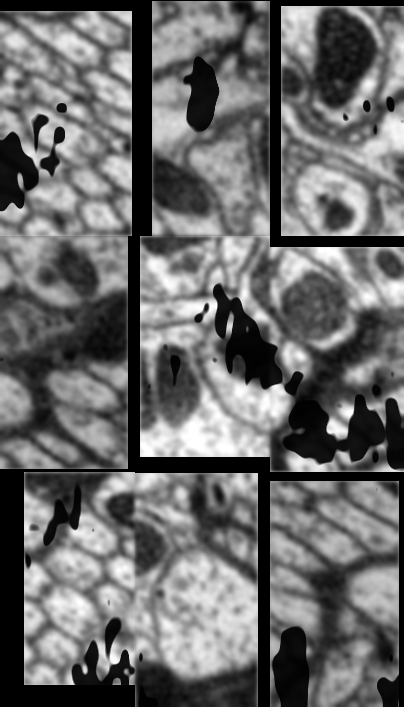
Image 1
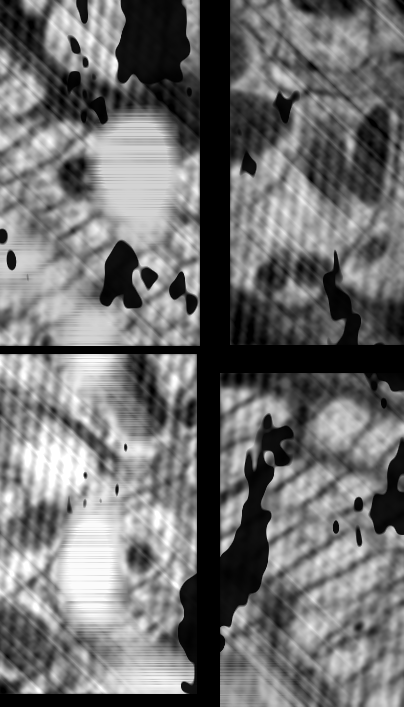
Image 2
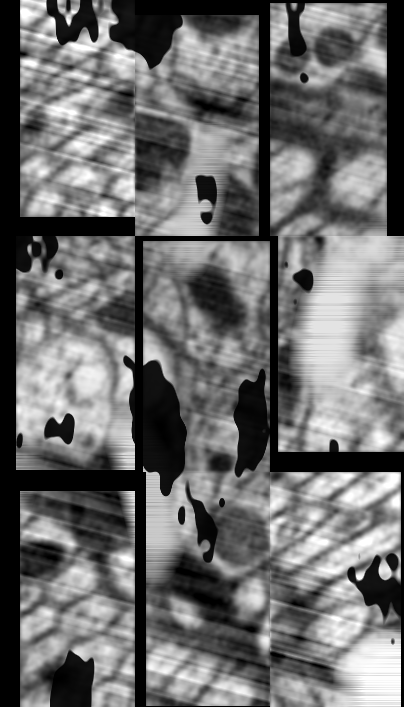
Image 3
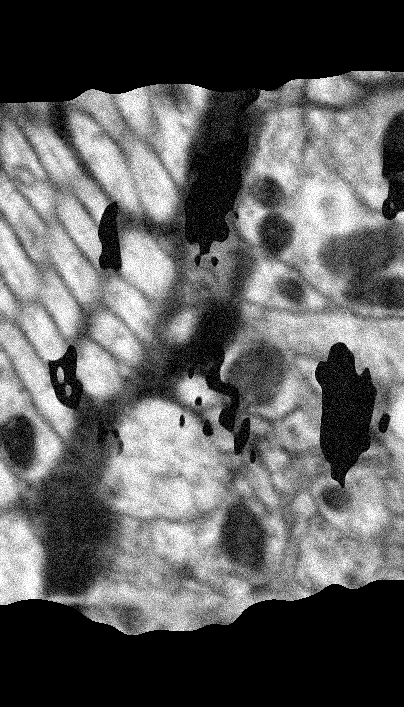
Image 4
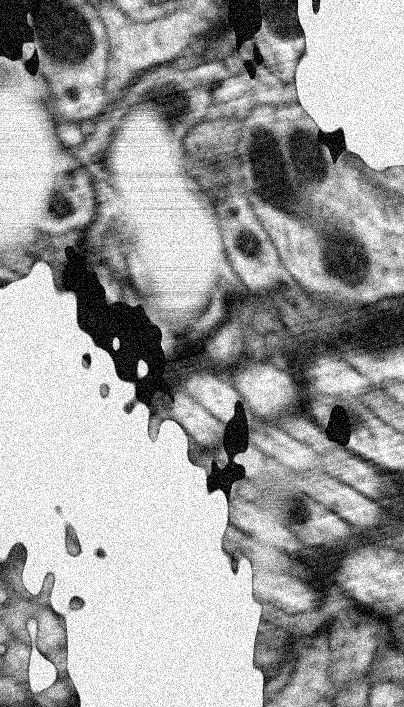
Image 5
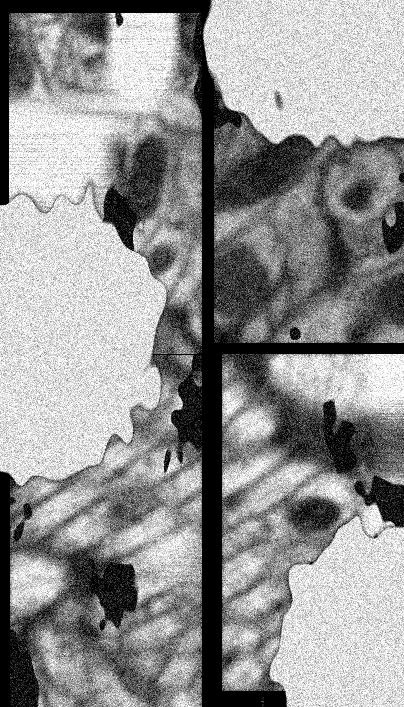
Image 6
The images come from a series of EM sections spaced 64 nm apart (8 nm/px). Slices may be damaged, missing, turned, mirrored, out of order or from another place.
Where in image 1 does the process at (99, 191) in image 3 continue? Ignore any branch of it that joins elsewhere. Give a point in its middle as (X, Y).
(56, 199)

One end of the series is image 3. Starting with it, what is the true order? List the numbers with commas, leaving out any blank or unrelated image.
3, 4, 2, 1, 6, 5

